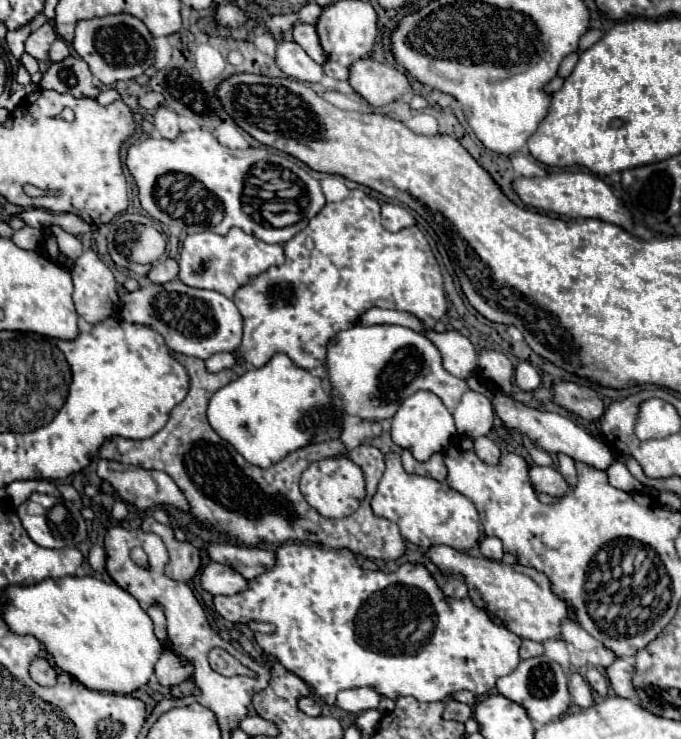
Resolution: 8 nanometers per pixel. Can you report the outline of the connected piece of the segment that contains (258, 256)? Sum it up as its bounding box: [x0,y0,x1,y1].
[179,227,285,297]

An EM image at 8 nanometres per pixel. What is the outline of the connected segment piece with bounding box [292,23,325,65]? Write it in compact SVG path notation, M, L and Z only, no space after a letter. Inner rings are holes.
M297 23L292 30L293 40L305 49L305 53L317 61L319 65L325 63L325 53L317 37L316 26L307 23Z

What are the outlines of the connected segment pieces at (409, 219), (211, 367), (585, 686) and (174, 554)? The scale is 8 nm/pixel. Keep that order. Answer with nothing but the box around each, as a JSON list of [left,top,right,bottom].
[[381,203,415,231],[205,353,235,373],[569,673,593,709],[141,515,201,583]]

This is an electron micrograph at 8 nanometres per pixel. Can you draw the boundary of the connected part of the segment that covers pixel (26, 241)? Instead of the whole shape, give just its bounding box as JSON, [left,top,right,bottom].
[15,225,43,249]

